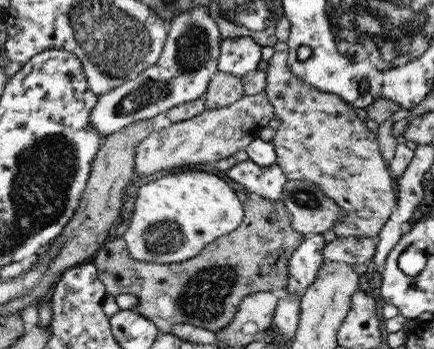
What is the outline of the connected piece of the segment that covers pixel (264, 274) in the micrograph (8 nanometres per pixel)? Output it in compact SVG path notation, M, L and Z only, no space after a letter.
M247 195L243 197L243 207L244 220L236 230L210 242L194 258L179 263L167 265L136 260L129 255L123 236L116 232L96 252L94 264L97 277L105 285L107 294L114 297L122 294L136 296L139 304L134 311L154 322L159 333L172 333L174 324L188 324L216 333L235 318L236 309L246 296L287 288L288 260L306 237L293 229L292 216L281 200L264 197L254 200Z

